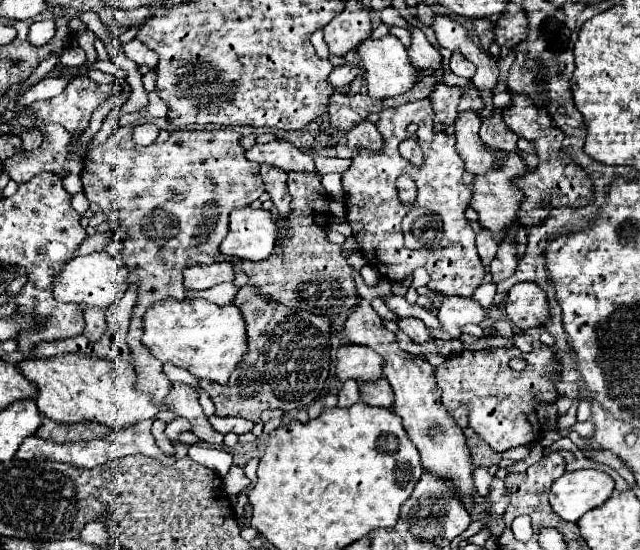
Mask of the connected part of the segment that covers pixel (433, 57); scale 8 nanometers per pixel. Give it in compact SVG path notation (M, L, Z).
M411 25L411 29L409 29L409 33L411 33L411 45L409 45L409 49L407 49L407 53L409 53L409 57L413 59L413 65L415 67L421 67L421 69L441 69L443 65L441 65L441 55L439 55L439 51L427 41L427 37L425 37L425 33L419 29L419 27L415 27L415 25Z

